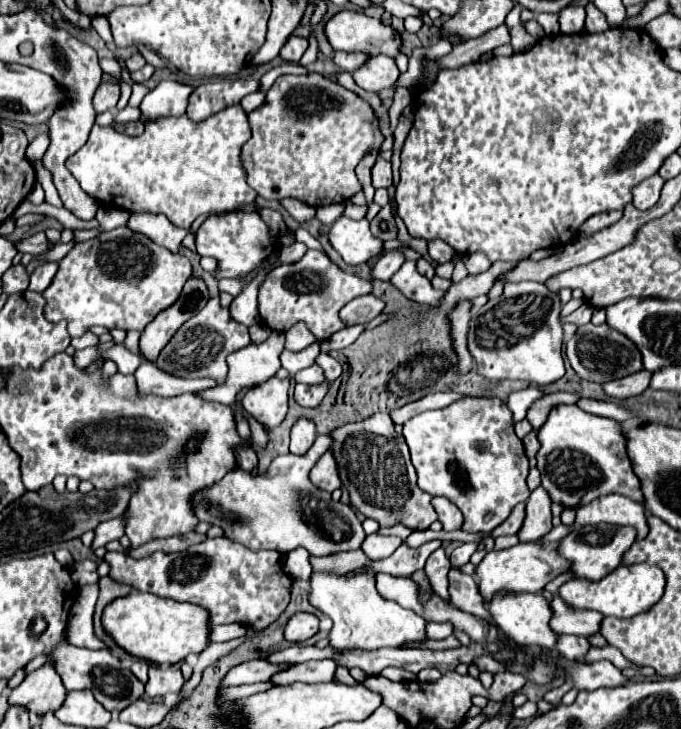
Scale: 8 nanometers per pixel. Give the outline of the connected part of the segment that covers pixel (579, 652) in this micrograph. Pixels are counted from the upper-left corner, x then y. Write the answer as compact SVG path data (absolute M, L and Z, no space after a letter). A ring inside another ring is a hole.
M561 635L557 639L557 645L555 649L569 661L575 661L575 659L583 659L585 653L589 651L589 641L585 637L575 637L575 635Z

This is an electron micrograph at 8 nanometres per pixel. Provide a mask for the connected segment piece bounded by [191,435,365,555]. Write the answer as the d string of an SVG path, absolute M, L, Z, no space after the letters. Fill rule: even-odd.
M317 435L313 449L309 449L305 457L277 455L263 475L253 475L241 467L231 469L215 485L193 493L191 505L195 517L221 527L227 539L241 543L251 551L275 549L279 553L289 553L295 547L305 547L311 555L333 555L359 549L365 531L355 511L349 505L333 503L329 491L323 491L309 481L309 471L331 443L331 437ZM329 515L333 515L335 523L327 521Z

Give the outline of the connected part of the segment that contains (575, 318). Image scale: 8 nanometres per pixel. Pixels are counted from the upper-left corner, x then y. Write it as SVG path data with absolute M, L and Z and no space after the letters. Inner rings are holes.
M583 303L577 311L573 311L571 315L567 315L567 317L563 317L563 321L565 323L575 323L575 325L585 325L585 323L589 323L591 321L591 315L593 315L593 305L589 305L589 303Z

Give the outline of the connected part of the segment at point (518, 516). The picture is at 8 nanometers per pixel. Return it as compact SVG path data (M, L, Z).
M519 503L519 505L513 509L513 513L509 515L509 519L503 521L503 523L495 529L493 537L499 537L499 535L517 535L519 529L523 527L523 521L525 521L525 503Z

